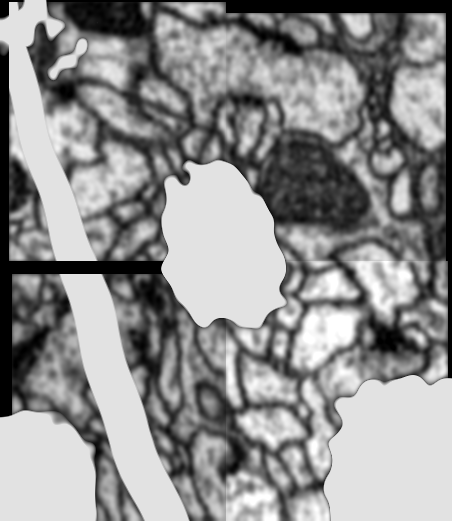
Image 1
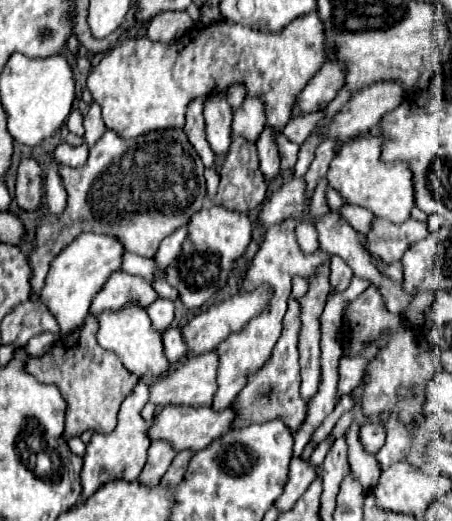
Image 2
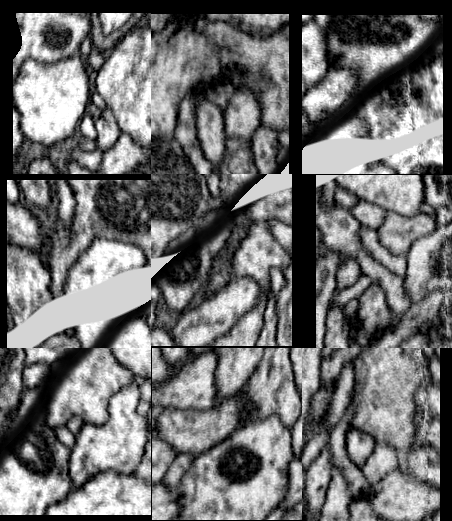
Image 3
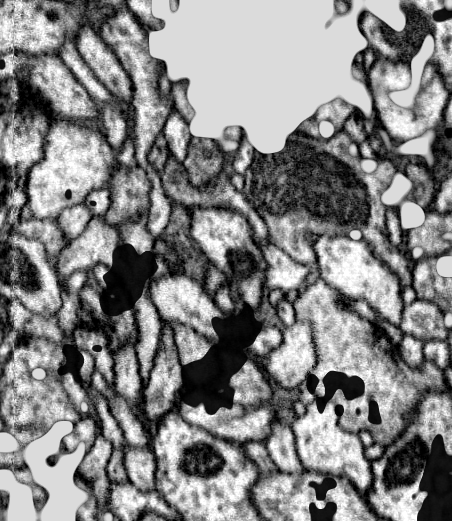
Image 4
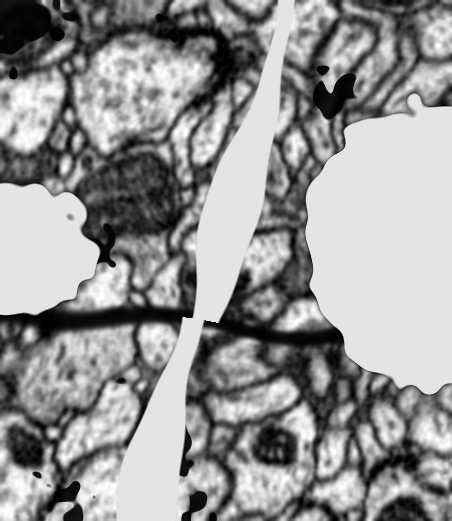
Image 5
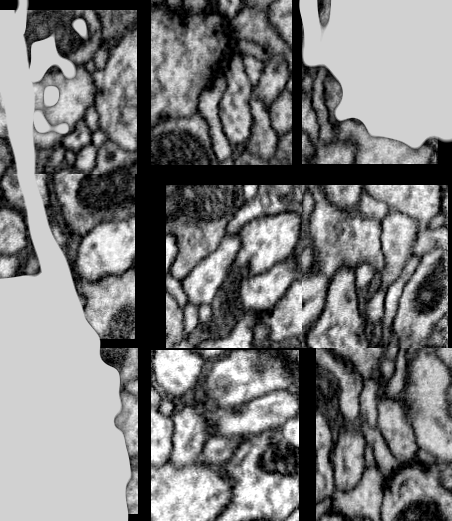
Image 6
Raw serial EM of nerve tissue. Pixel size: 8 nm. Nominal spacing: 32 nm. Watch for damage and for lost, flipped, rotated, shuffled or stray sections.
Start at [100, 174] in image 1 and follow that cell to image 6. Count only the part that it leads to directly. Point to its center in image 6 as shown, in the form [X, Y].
[386, 149]

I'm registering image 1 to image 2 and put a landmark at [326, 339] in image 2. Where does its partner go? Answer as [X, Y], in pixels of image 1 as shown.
[156, 344]

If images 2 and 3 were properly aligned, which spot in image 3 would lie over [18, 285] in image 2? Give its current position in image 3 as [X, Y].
[34, 292]

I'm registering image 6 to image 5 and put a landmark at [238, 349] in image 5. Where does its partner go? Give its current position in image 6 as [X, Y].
[227, 365]

